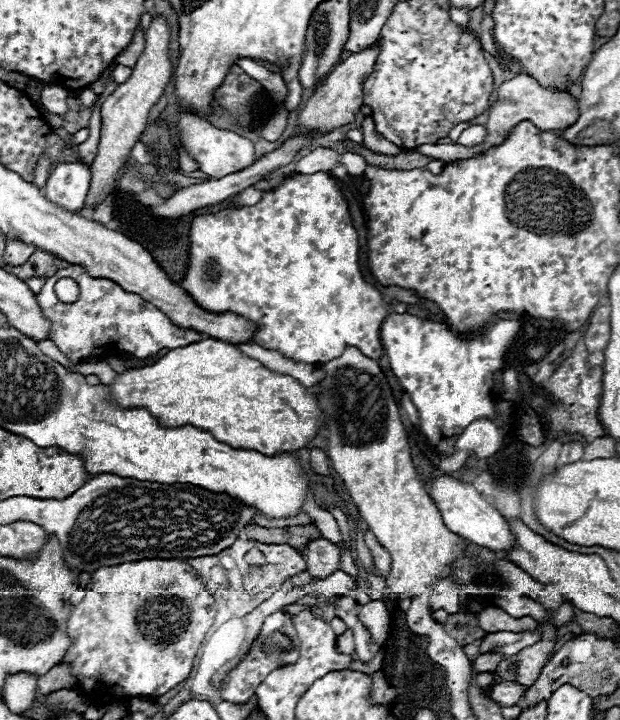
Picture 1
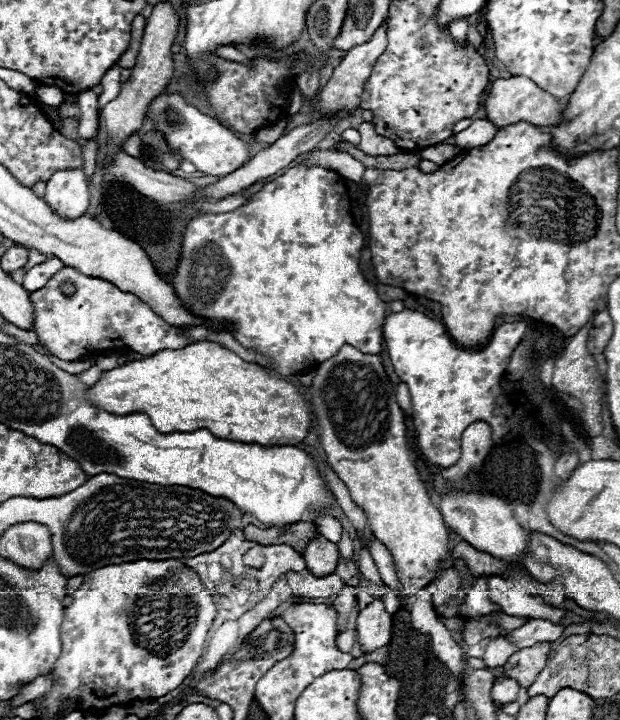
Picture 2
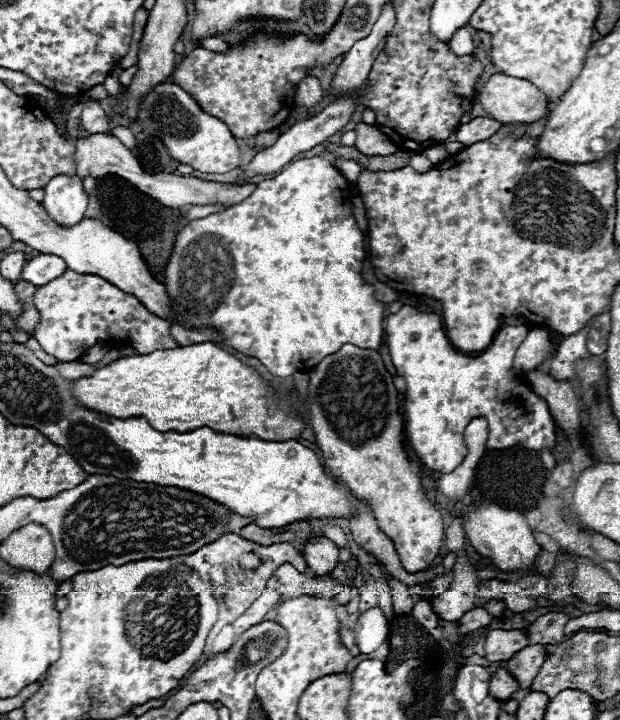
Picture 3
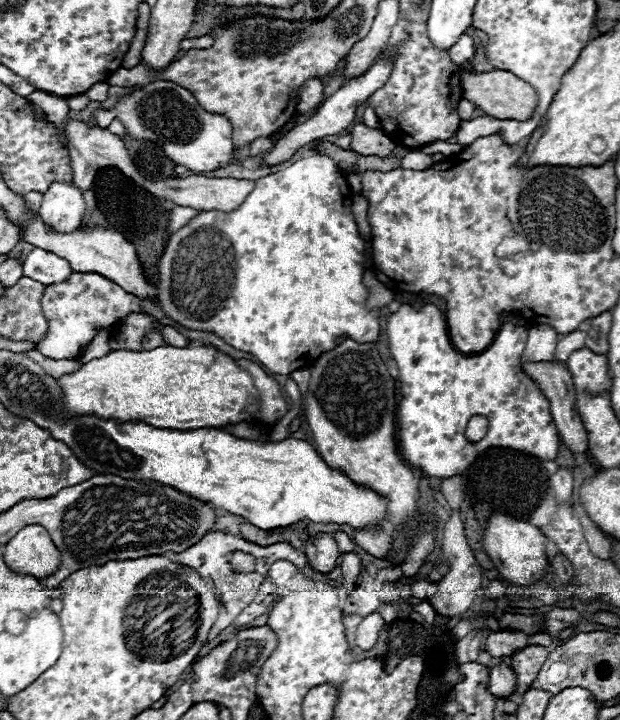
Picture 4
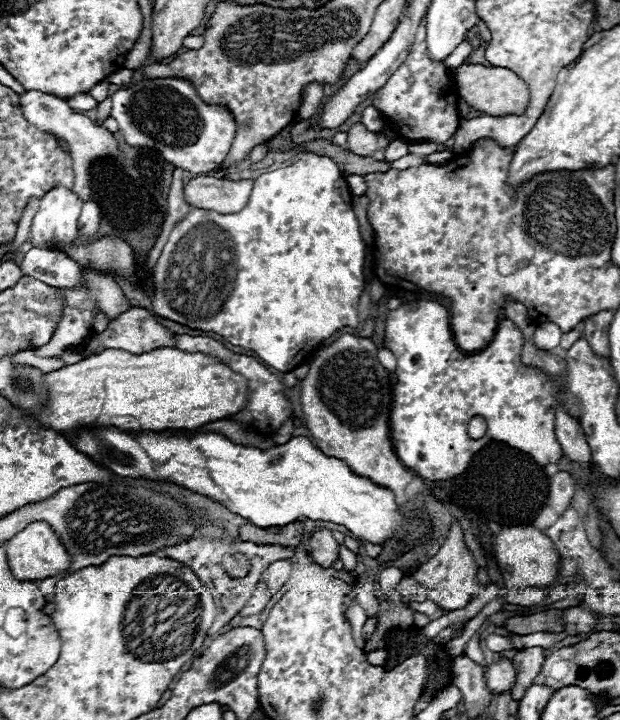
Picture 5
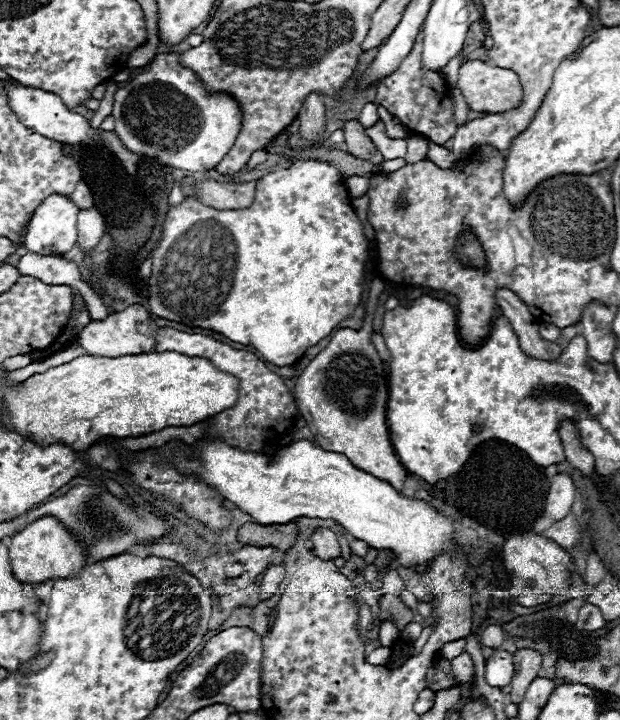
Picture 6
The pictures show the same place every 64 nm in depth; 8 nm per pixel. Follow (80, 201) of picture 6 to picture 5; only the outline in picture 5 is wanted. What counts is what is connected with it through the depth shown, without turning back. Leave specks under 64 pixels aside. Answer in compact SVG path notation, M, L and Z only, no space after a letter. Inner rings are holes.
M28 90L28 92L22 92L18 94L18 104L20 104L20 110L24 114L24 118L34 124L36 128L40 128L42 132L50 132L54 134L56 138L62 138L66 144L68 144L68 150L70 150L70 156L74 160L74 188L72 192L76 192L76 196L82 200L82 202L88 202L90 200L90 182L88 182L88 168L94 160L98 158L104 158L104 156L114 156L120 160L120 146L118 142L112 138L112 134L102 128L102 126L96 126L88 116L82 116L82 114L76 114L66 100L54 96L54 94L46 94L46 92L40 92L40 90Z

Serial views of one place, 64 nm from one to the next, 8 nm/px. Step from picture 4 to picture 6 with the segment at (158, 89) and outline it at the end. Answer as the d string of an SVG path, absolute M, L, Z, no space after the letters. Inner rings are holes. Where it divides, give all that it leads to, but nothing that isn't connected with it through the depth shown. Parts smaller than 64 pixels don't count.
M176 50L160 52L148 64L146 70L128 80L124 88L116 90L112 116L116 120L116 134L130 152L156 158L166 166L186 172L200 172L214 168L228 154L242 128L242 108L236 102L236 98L224 92L210 94L204 88L204 82L196 76L196 72L180 64L180 52Z

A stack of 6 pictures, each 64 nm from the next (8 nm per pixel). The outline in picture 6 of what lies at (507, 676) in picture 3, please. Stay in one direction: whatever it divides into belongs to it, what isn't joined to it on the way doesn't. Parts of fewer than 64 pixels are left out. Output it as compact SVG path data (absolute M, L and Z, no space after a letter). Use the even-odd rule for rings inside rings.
M496 648L492 652L492 656L486 660L486 672L484 672L484 678L490 686L506 686L510 684L514 676L514 664L512 664L512 654L502 650L502 648Z

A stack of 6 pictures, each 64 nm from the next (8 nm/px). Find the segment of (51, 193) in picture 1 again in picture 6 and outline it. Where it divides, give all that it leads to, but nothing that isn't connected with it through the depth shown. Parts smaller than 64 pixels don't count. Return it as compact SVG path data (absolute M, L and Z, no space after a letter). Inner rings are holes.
M52 194L32 214L24 238L28 252L64 256L76 244L78 208L70 198Z

